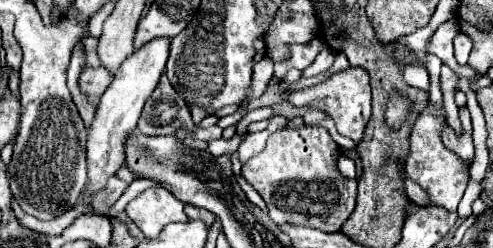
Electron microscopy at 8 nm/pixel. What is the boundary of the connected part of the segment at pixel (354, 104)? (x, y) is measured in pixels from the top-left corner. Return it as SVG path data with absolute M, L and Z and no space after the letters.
M348 68L342 72L336 72L332 76L328 76L324 82L314 84L310 88L304 90L296 90L292 94L286 96L286 102L292 106L306 106L306 104L314 104L316 108L324 110L328 116L332 116L332 120L336 122L336 128L342 136L352 138L356 144L362 138L362 130L368 124L368 116L370 116L370 84L368 84L368 74L362 68Z

